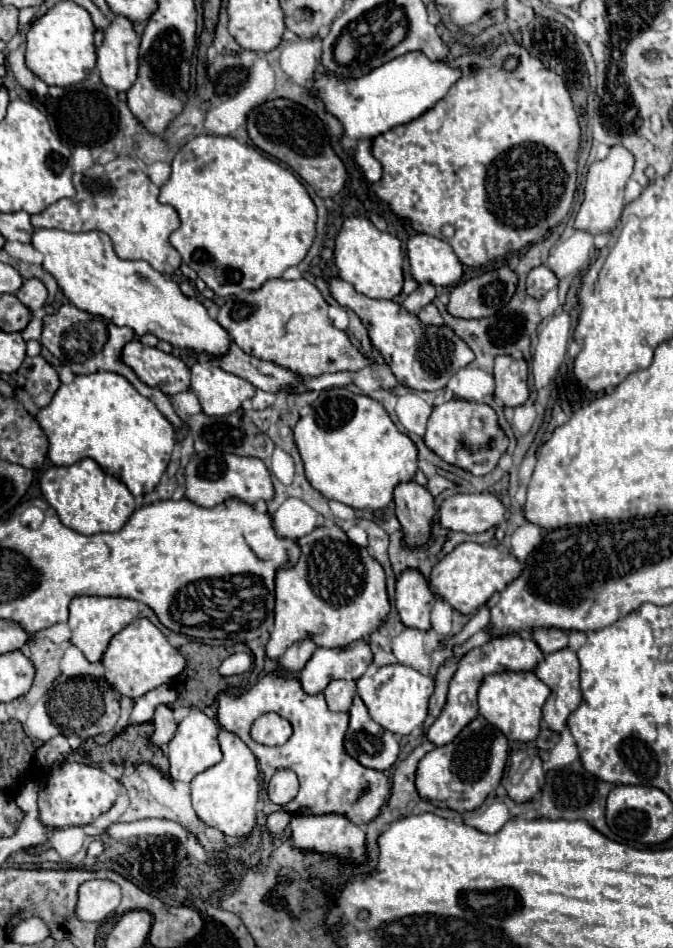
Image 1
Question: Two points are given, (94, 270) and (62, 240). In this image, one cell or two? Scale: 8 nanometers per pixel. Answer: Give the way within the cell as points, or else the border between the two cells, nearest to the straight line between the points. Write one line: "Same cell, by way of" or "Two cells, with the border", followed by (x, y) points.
Same cell, by way of (82, 254)

